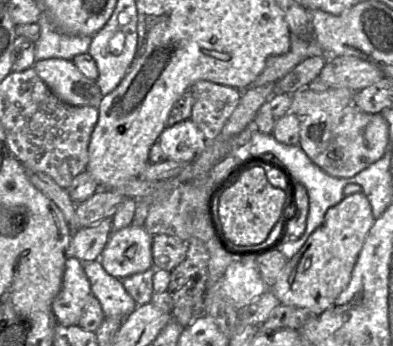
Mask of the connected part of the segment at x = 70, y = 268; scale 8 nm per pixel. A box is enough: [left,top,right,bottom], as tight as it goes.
[52,256,91,326]

